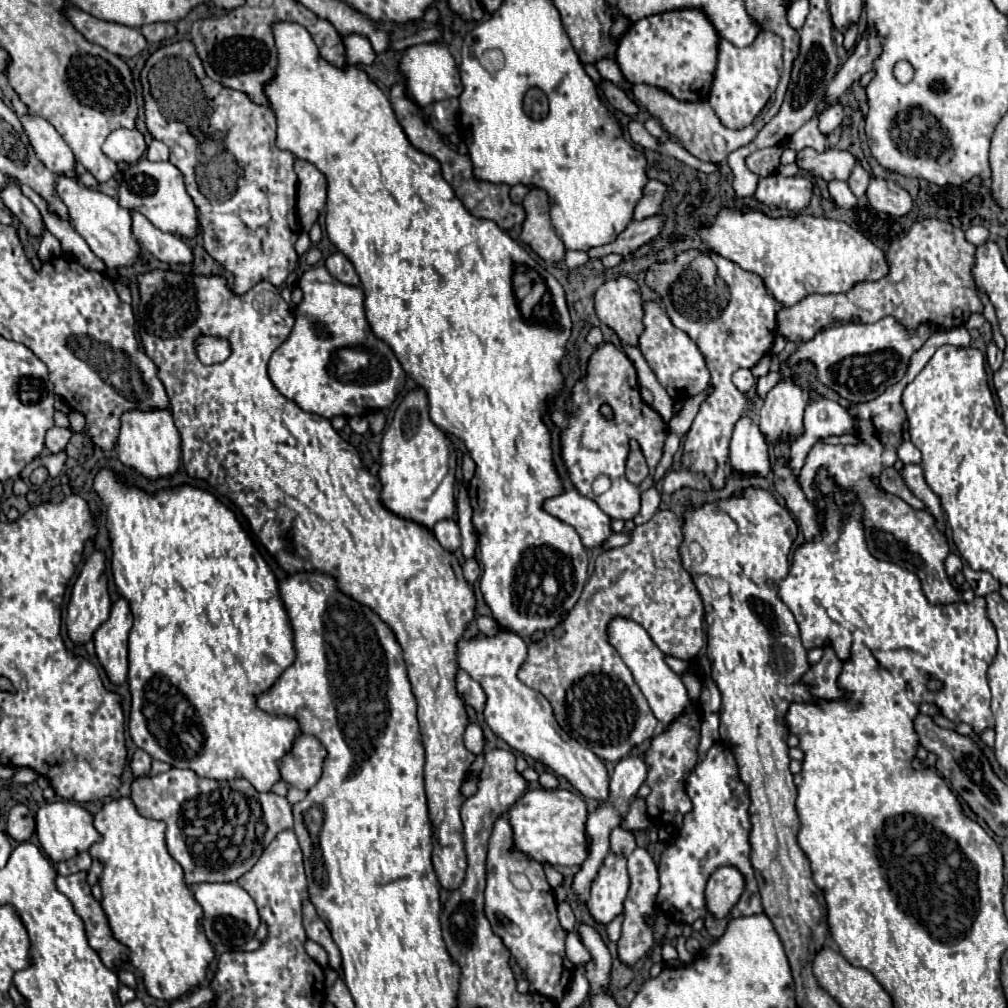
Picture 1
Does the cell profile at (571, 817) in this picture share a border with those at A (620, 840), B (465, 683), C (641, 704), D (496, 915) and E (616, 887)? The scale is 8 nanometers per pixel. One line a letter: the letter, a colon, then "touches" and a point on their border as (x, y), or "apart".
A: apart
B: apart
C: apart
D: touches (527, 857)
E: apart

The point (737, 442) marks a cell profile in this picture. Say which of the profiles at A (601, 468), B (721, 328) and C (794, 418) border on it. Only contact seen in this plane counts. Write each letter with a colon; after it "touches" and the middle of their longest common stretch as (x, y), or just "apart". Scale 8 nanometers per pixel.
A: apart
B: touches (731, 436)
C: touches (761, 431)

